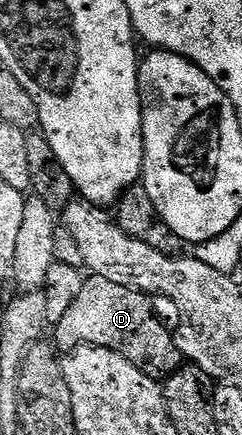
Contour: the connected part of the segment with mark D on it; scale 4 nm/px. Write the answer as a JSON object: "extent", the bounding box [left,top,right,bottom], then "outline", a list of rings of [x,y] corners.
{"extent":[55,276,183,379],"outline":[[[86,276],[75,303],[71,303],[67,315],[63,315],[63,319],[59,319],[55,327],[56,348],[72,351],[83,345],[103,347],[135,363],[135,367],[139,367],[143,375],[158,379],[171,376],[175,370],[181,368],[183,358],[176,336],[157,318],[149,301],[152,301],[150,294],[140,293],[138,289],[119,287],[119,283],[111,283],[111,279]]]}

